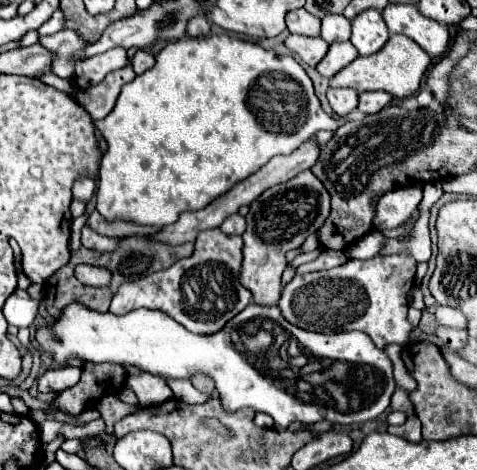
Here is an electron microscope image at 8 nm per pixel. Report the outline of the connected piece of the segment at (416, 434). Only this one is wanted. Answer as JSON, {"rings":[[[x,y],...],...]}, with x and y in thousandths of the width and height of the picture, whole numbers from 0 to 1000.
{"rings":[[[853,885],[849,902],[841,902],[841,906],[811,906],[811,919],[828,923],[836,932],[849,932],[857,940],[874,940],[874,945],[887,936],[887,928],[883,928],[883,898],[878,898],[874,885]]]}

